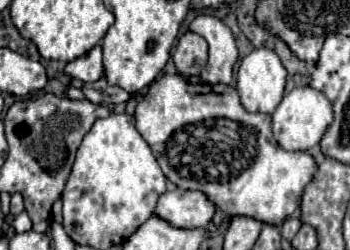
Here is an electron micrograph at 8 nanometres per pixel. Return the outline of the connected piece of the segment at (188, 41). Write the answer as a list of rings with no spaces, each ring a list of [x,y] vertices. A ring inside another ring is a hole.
[[[193,31],[183,33],[177,41],[173,61],[183,77],[199,75],[207,65],[207,41]]]

